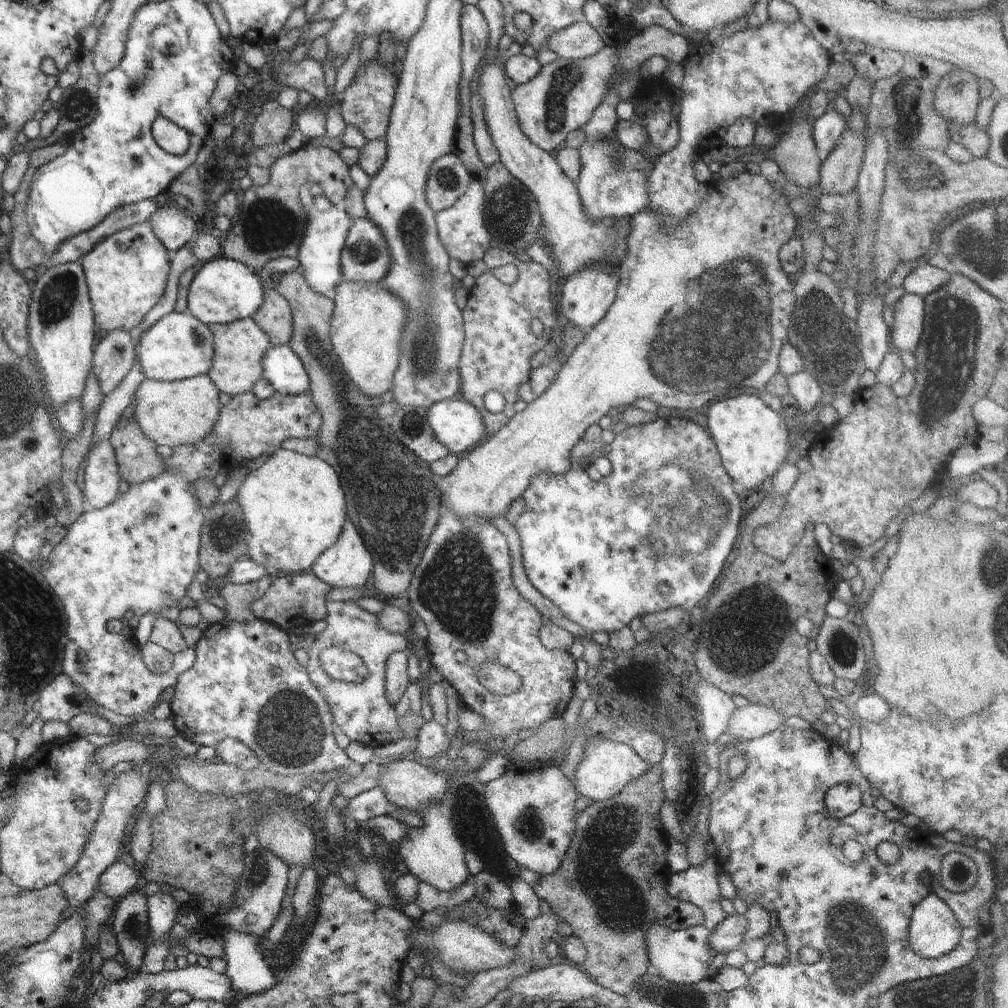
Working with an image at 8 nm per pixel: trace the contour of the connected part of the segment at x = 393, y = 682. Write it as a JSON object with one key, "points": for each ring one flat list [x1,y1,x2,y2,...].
{"points":[[410,650,396,651,389,655,385,666,386,695,396,704,413,681,408,675,407,654]]}

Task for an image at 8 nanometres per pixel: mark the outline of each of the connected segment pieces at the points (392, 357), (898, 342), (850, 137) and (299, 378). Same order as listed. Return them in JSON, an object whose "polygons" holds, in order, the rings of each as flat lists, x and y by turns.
{"polygons":[[[339,282,331,297,335,307,330,315,329,335,343,371,362,395,382,396,391,390,399,363,398,339,405,319,404,307,380,283]],[[905,293,895,303,895,315,891,330,891,344,896,352,915,354,925,329,925,304,920,295]],[[846,130,839,146,821,161,817,185,822,195,847,195,855,190,863,161,865,135,857,136,852,130]],[[272,345,262,357,262,378,281,395,299,395,309,391,309,376,289,345]]]}

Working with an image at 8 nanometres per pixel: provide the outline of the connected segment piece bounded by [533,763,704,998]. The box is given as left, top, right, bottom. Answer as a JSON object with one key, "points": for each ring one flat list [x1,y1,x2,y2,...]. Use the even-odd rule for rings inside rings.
{"points":[[655,764,651,771,633,780,619,795,605,801,594,801,577,813,576,826,560,868,551,875,541,876,533,889,541,901,548,904,548,910,557,921,570,924,573,935,584,944,587,954,579,966,590,979,612,992,630,998,637,992,641,978,651,970,648,964,646,931,654,923,664,924,673,931,701,925,704,916,701,908,688,901,672,898,667,891,672,873,666,864,670,845,669,832,660,821,663,799,661,764],[646,848,646,864,636,864,636,858]]}

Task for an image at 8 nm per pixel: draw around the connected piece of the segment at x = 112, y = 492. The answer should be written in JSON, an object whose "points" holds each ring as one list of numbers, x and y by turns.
{"points":[[102,439,91,446,82,465,81,476,84,478,84,498,92,509,108,507,118,497,120,468,117,450,111,440]]}

